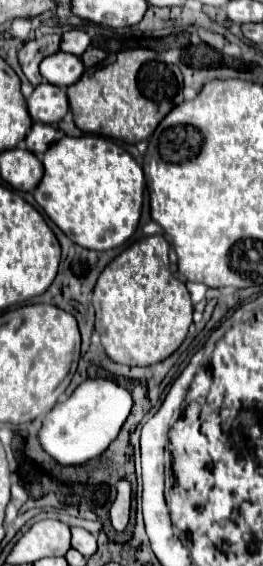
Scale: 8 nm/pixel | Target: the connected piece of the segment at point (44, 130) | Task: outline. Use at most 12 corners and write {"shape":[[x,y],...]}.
{"shape":[[34,122],[26,146],[38,158],[64,138],[54,124]]}

